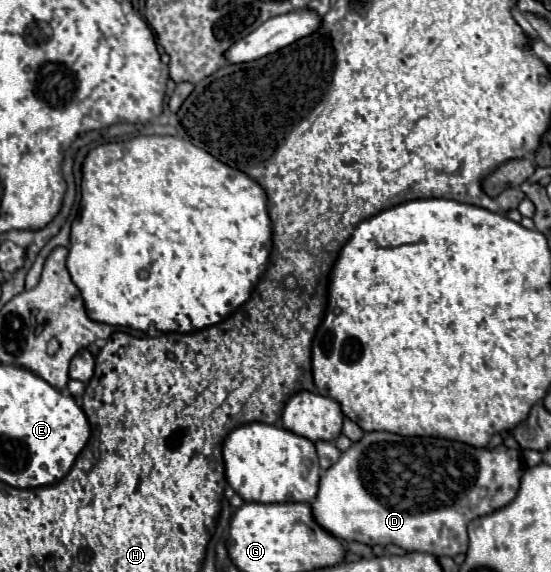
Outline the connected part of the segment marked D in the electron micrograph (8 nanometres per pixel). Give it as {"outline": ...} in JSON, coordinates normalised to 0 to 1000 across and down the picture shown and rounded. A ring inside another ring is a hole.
{"outline":[[[664,757],[657,771],[621,792],[621,799],[588,827],[574,876],[566,879],[574,911],[621,946],[653,946],[664,953],[722,953],[737,963],[813,970],[846,967],[846,921],[860,904],[875,904],[922,883],[940,862],[947,806],[940,785],[904,778],[897,785],[864,785],[835,771],[788,764],[730,764],[719,757]]]}

